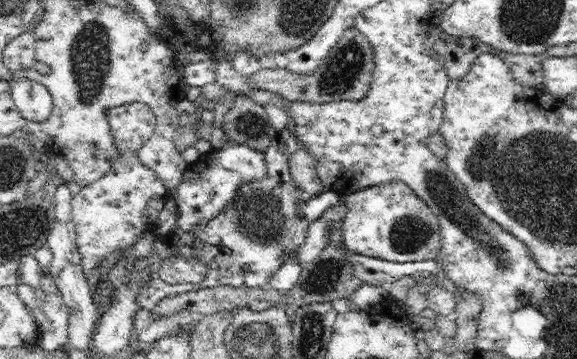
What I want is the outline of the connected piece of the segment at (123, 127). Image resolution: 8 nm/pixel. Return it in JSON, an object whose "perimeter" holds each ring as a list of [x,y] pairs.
{"perimeter":[[[144,102],[127,103],[112,108],[108,111],[107,118],[118,150],[116,161],[104,177],[97,179],[88,187],[83,187],[71,201],[77,235],[76,243],[86,276],[92,272],[99,272],[99,268],[111,261],[119,252],[132,248],[138,239],[142,239],[144,233],[154,233],[154,222],[160,216],[165,204],[170,202],[170,193],[163,180],[155,174],[154,170],[147,168],[136,158],[136,151],[148,146],[152,134],[156,131],[157,121],[152,108]]]}

